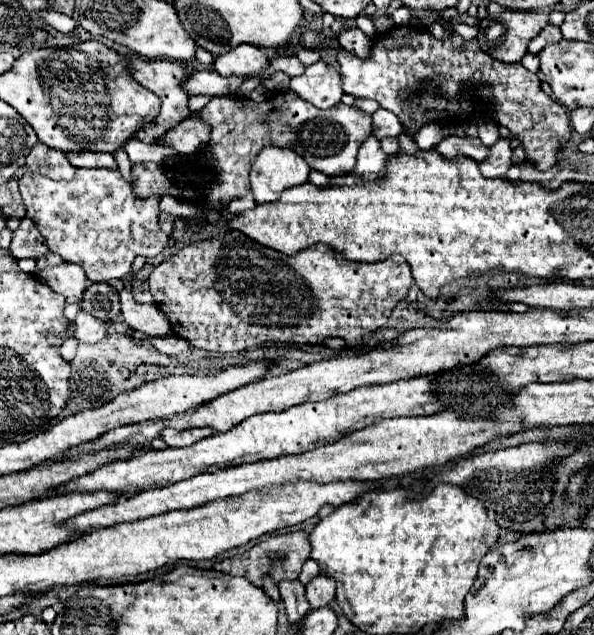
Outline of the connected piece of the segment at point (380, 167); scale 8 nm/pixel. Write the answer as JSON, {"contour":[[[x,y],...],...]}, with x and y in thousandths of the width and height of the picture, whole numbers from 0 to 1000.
{"contour":[[[623,213],[603,238],[603,257],[596,269],[606,272],[609,282],[636,282],[650,272],[650,254],[653,244],[640,235],[640,222],[626,219]]]}

